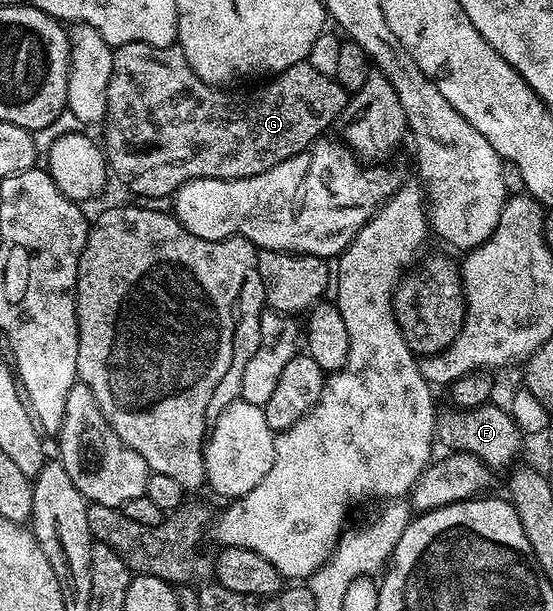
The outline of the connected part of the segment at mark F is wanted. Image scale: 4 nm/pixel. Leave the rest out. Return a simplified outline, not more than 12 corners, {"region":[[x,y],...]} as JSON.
{"region":[[494,404],[437,414],[435,438],[493,472],[518,461],[523,433]]}

